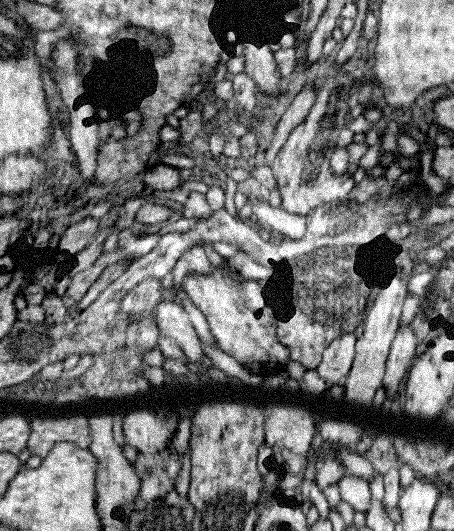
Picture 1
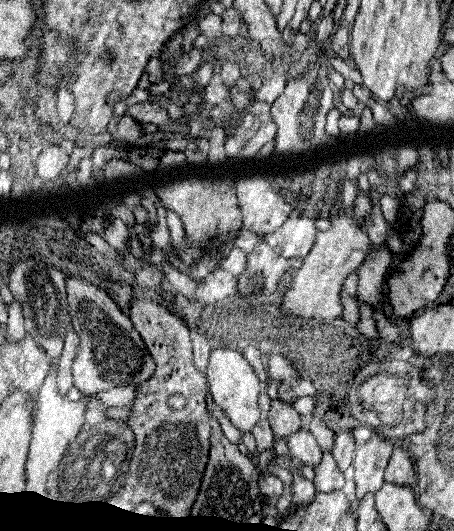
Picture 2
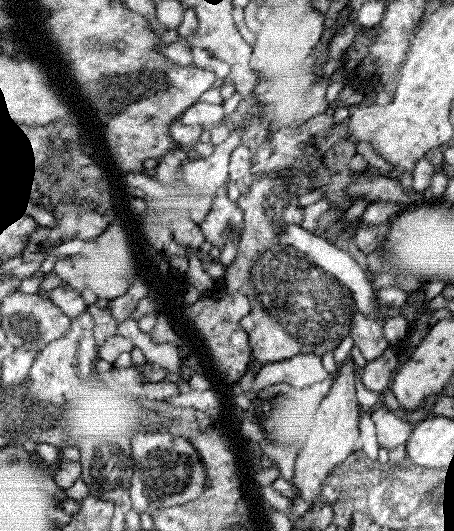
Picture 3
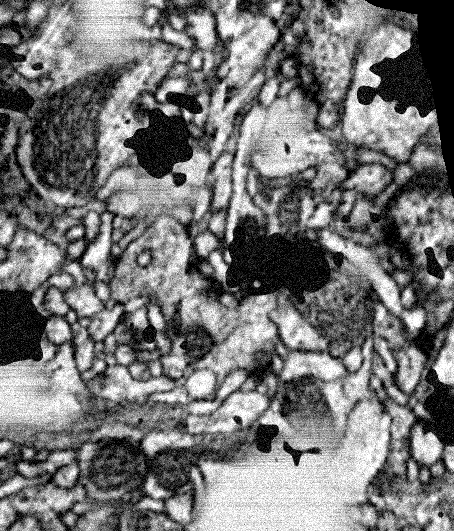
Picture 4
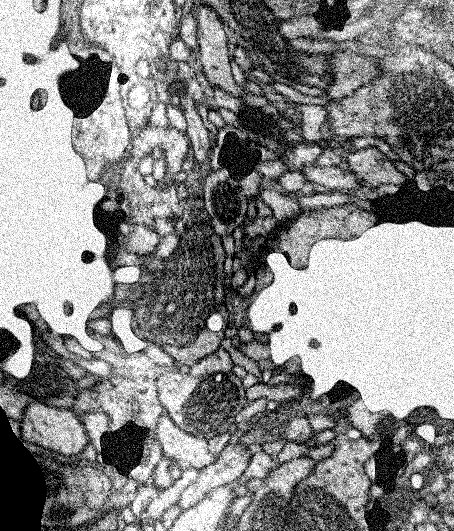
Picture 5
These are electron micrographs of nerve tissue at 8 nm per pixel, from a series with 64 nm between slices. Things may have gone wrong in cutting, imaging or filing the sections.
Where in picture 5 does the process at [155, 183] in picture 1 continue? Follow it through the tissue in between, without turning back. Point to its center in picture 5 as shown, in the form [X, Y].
[377, 170]

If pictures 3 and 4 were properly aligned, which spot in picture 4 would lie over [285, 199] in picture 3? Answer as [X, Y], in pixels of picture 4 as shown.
[300, 194]

